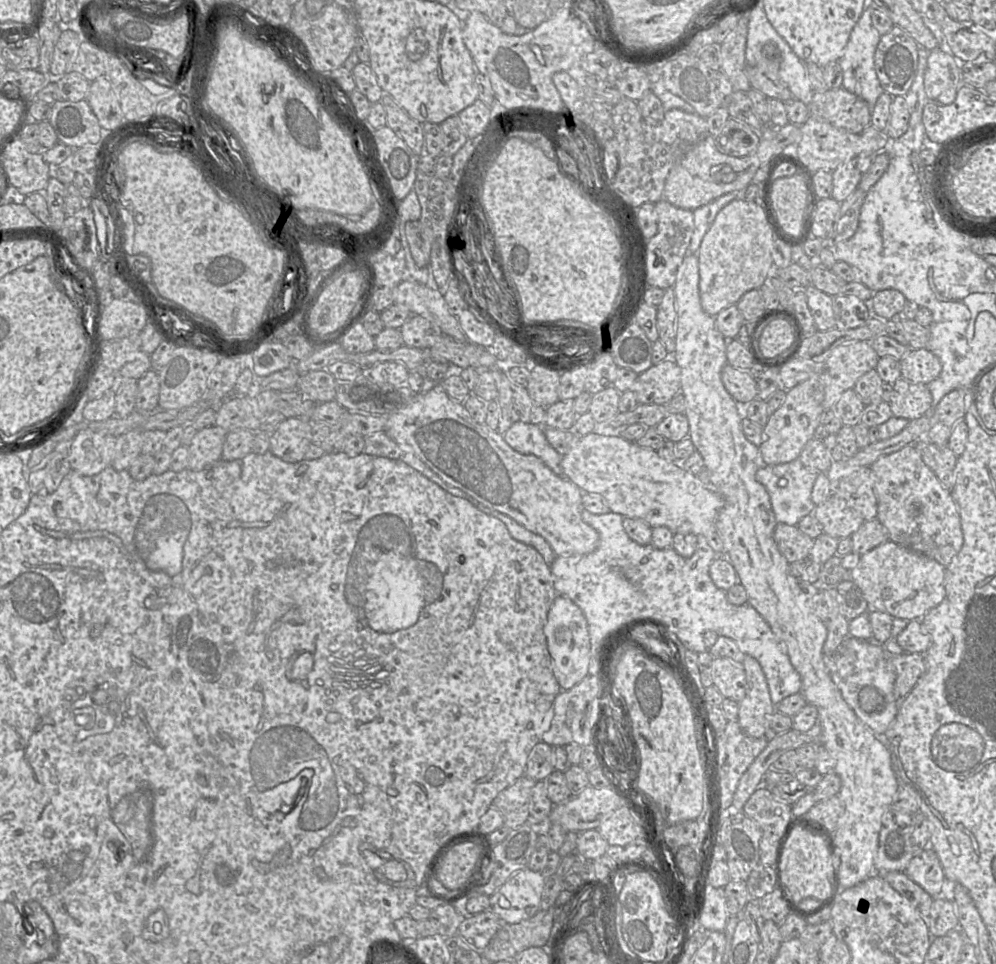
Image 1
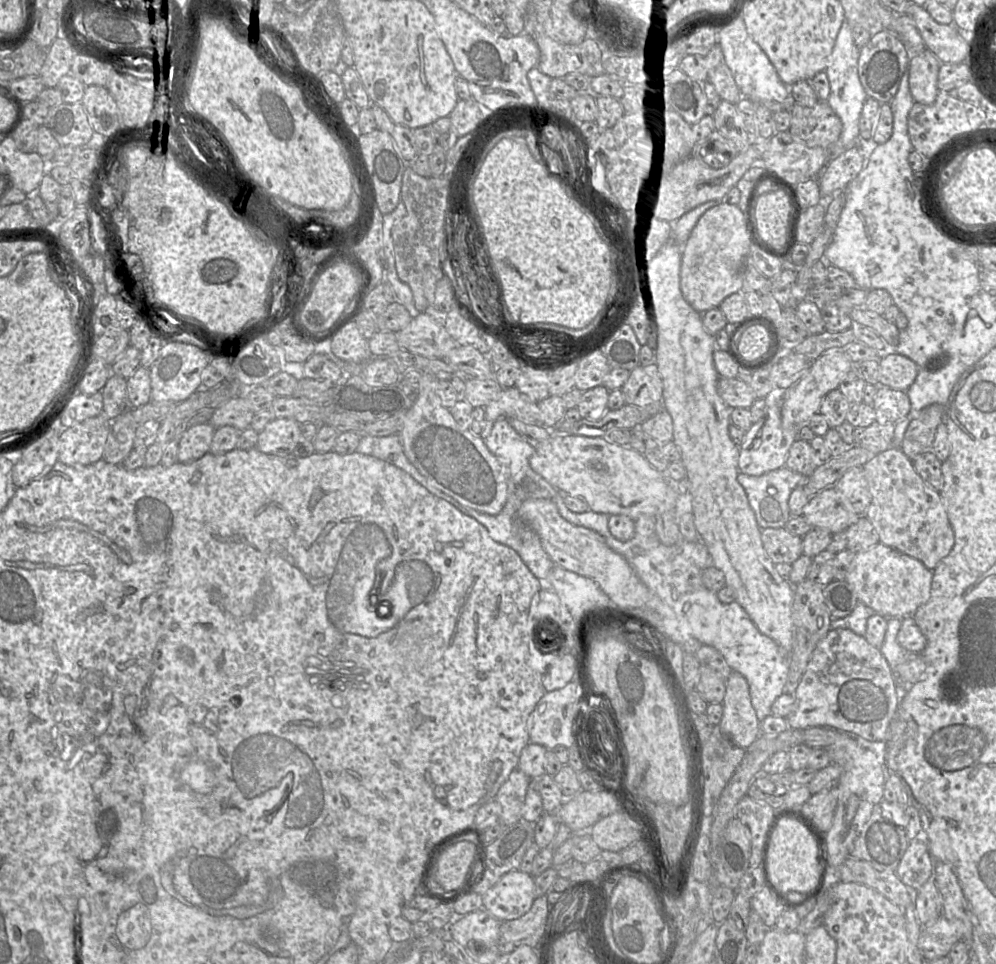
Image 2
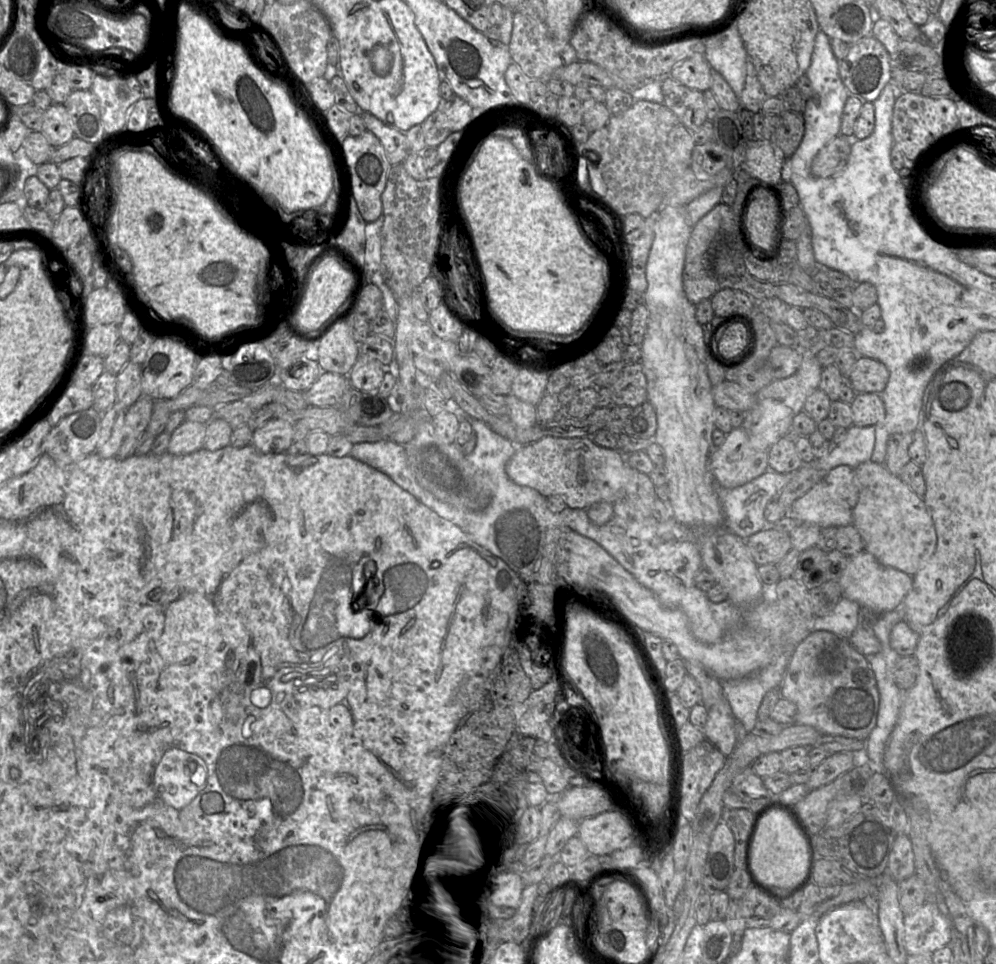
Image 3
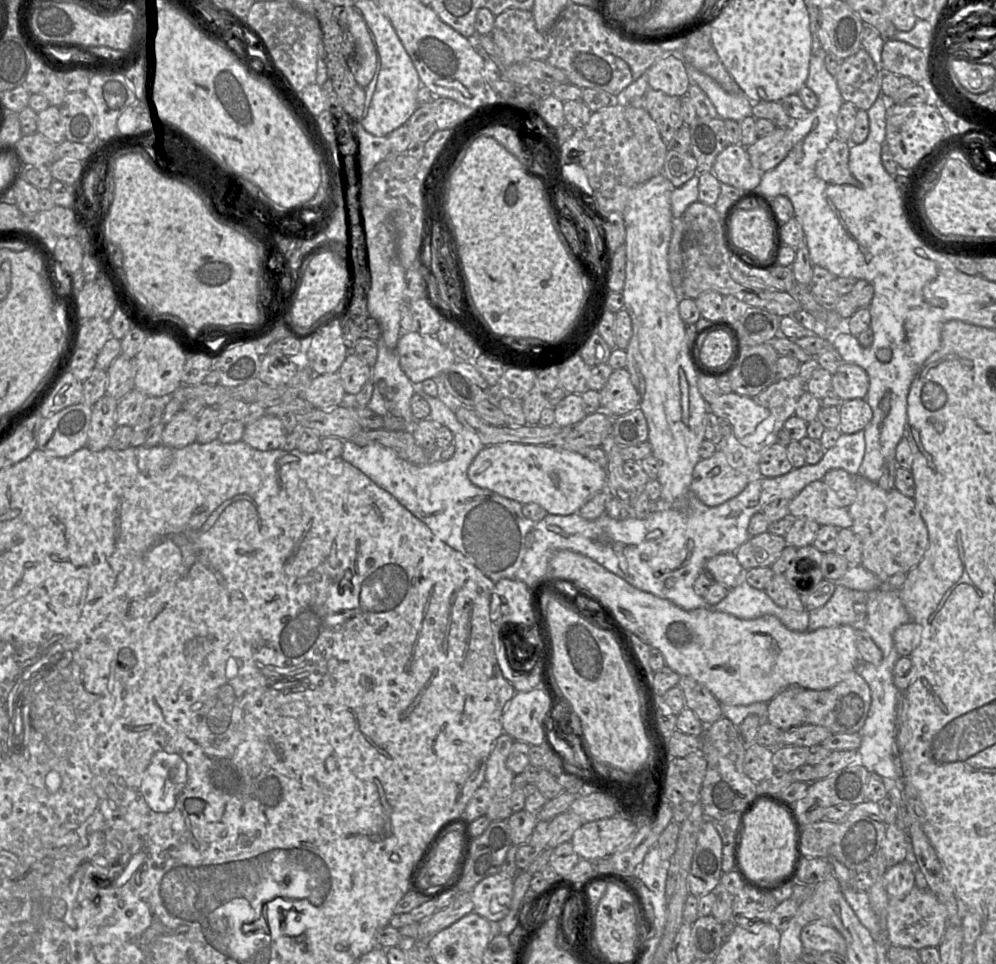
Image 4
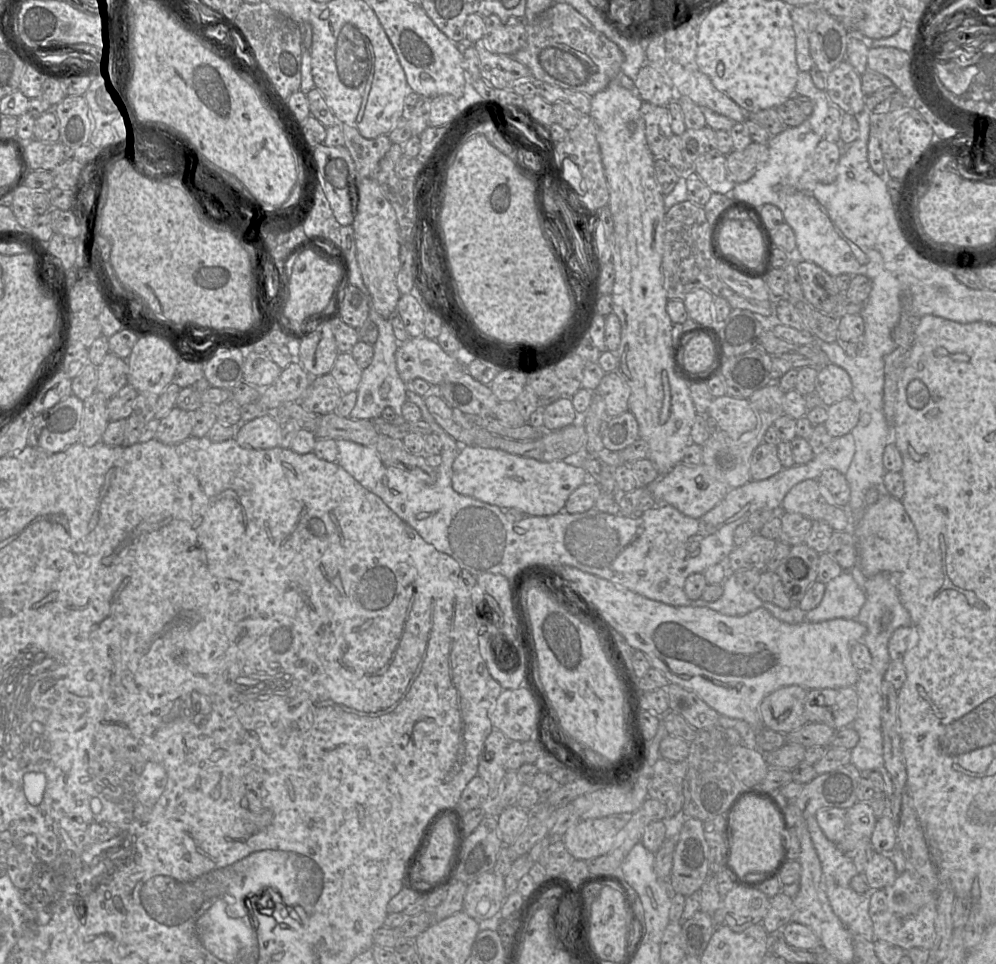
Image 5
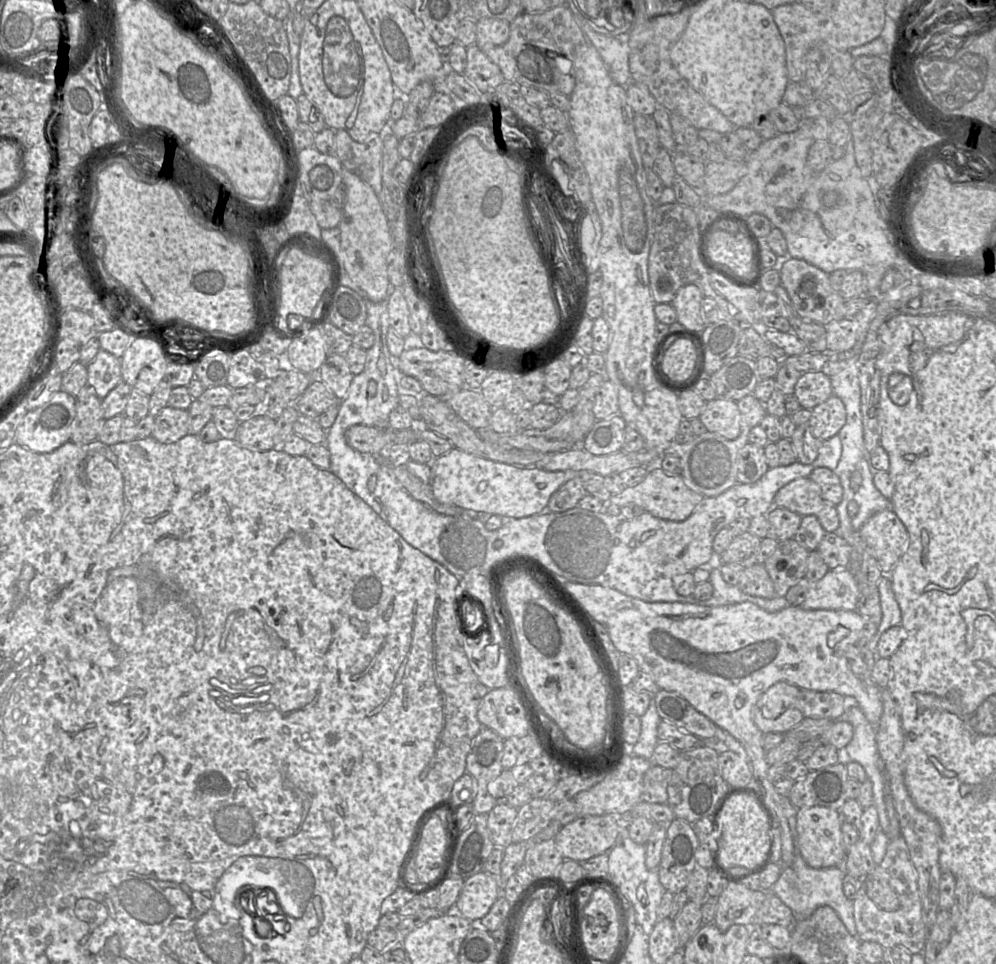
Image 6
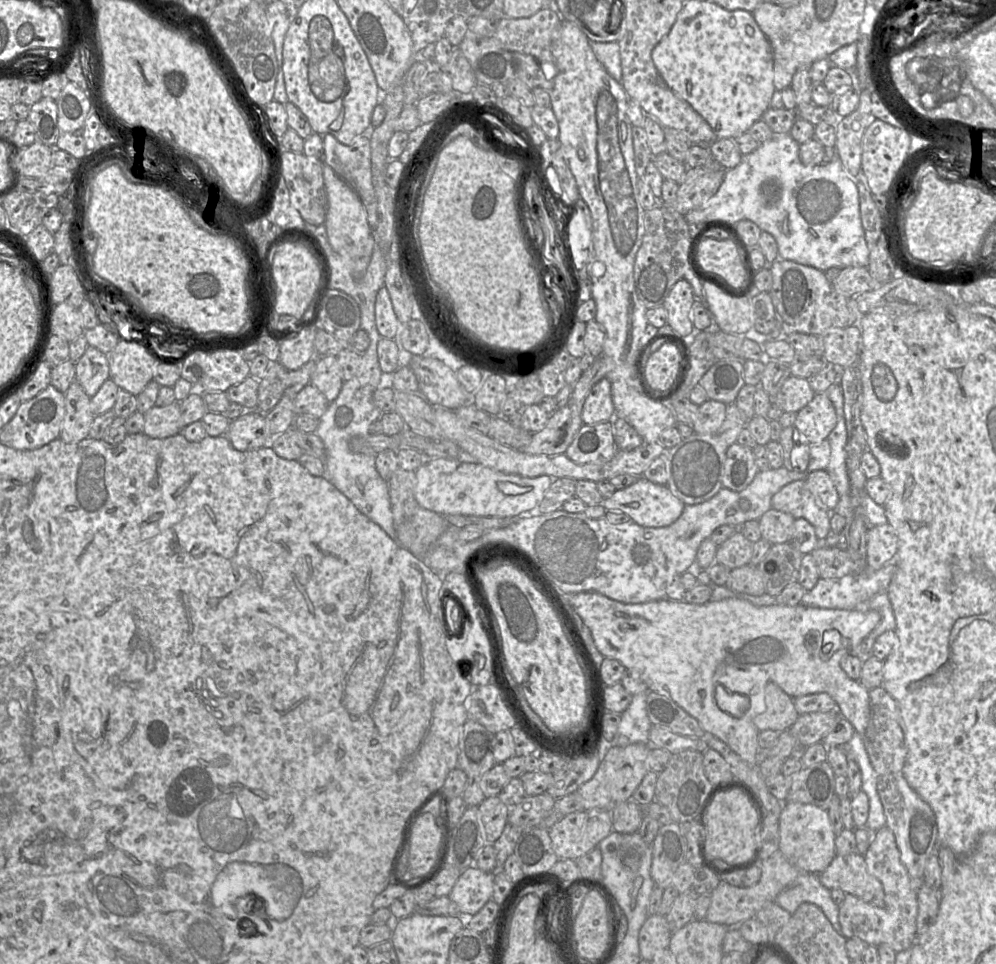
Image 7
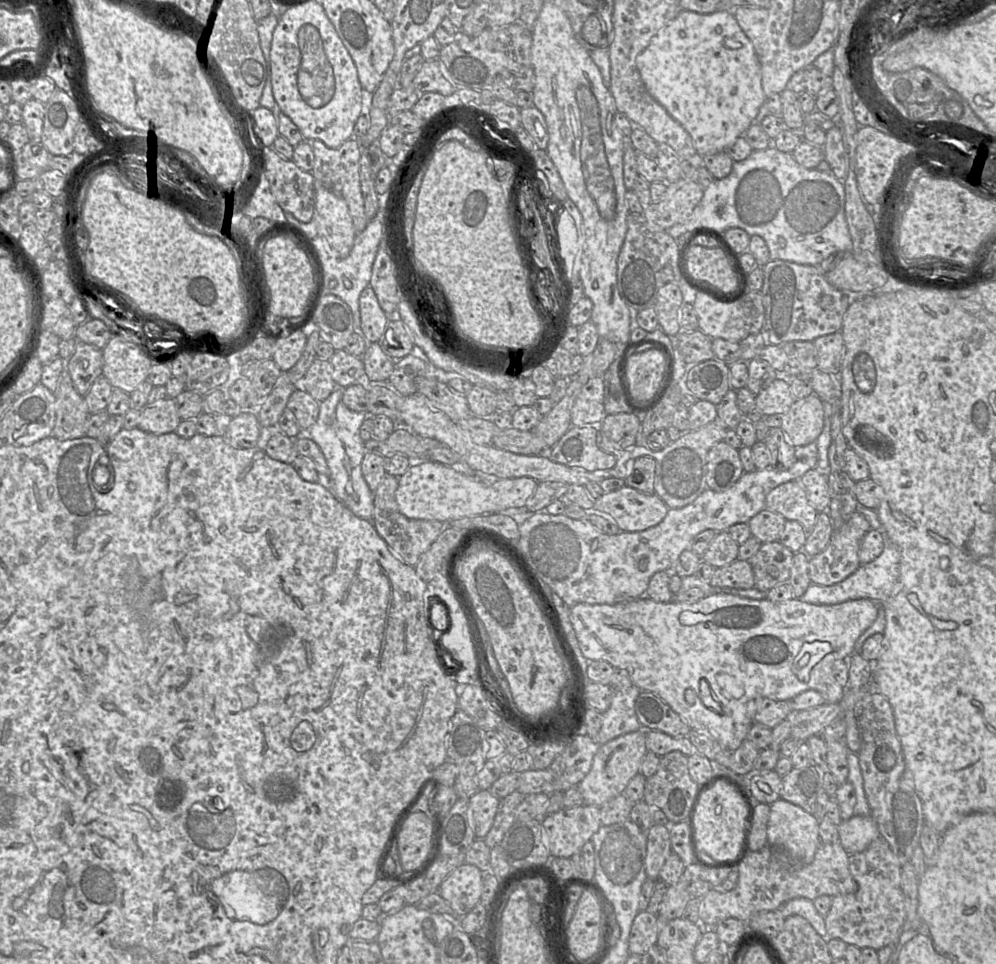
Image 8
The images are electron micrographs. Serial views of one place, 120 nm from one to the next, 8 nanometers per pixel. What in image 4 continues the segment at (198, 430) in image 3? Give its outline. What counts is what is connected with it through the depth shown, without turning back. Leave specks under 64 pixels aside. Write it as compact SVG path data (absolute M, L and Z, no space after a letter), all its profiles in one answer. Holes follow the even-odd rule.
M180 410L163 430L161 443L167 447L182 448L196 442L197 417Z

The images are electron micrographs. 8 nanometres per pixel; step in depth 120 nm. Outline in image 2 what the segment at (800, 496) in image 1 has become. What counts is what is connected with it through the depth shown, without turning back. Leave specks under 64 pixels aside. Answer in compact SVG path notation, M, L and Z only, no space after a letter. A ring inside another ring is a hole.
M787 467L760 476L739 473L737 480L745 490L761 529L784 528L792 517L789 497L797 486L805 487L805 476Z

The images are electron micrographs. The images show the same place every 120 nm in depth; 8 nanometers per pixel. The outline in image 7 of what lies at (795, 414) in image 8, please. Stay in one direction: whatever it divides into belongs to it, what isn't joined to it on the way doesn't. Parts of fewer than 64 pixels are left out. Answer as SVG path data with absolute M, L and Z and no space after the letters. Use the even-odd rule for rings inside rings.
M816 393L813 399L796 413L794 427L810 445L827 440L838 422L838 415L825 393Z

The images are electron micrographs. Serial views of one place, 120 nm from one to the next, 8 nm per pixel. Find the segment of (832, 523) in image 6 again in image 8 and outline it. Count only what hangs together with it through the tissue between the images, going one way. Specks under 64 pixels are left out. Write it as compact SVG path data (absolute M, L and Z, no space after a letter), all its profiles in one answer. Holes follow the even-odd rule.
M791 480L771 490L766 495L765 509L782 515L786 520L799 522L808 533L814 528L819 514L809 502L800 480Z

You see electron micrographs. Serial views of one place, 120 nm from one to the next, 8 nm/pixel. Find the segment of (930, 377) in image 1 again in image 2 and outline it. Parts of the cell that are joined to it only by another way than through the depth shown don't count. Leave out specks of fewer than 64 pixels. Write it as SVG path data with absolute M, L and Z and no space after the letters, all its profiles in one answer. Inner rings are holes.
M894 352L879 359L878 385L906 391L915 381L918 367L910 358Z

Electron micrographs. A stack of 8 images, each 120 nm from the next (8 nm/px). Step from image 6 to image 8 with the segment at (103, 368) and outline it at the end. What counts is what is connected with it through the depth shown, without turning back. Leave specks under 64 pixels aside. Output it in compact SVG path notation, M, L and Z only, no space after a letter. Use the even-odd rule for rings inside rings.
M78 341L73 356L66 361L71 380L81 396L85 396L94 381L102 375L102 349Z

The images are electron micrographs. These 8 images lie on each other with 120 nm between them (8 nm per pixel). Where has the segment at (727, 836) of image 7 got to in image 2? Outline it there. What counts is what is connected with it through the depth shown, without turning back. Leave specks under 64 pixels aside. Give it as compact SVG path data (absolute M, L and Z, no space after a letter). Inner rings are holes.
M783 818L773 832L765 853L765 869L768 880L788 895L797 892L815 895L826 885L822 843L810 829L793 818Z

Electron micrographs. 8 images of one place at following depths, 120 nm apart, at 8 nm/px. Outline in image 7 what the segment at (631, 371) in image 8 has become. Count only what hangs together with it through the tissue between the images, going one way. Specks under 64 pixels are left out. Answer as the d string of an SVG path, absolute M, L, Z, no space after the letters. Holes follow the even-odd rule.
M679 344L664 345L646 362L646 379L653 388L666 389L679 381L684 366L684 348Z

